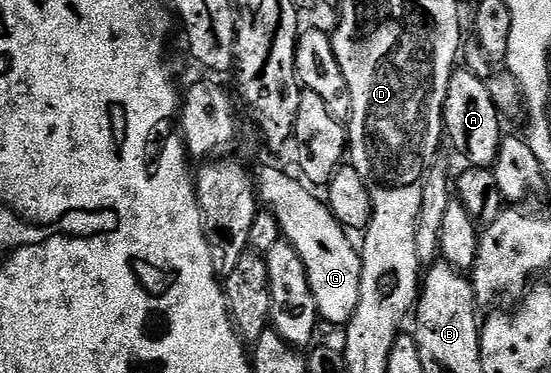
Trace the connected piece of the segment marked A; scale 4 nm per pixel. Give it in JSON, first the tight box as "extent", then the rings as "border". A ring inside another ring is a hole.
{"extent":[444,70,504,168],"border":[[[455,70],[448,85],[448,97],[444,105],[444,131],[450,139],[466,154],[466,163],[472,167],[493,168],[504,138],[503,120],[498,106],[492,101],[486,79],[474,71]]]}

